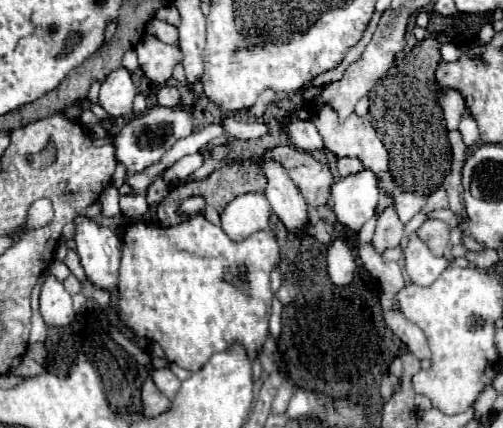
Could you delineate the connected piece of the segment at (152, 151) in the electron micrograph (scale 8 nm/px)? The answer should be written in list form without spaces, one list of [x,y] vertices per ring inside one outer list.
[[[183,101],[177,107],[161,107],[161,105],[149,107],[141,115],[135,115],[133,119],[129,119],[117,133],[109,133],[101,139],[95,139],[95,143],[113,145],[115,161],[125,165],[127,175],[143,173],[149,165],[159,163],[165,151],[169,151],[175,145],[175,141],[189,137],[193,133],[193,109],[195,109],[193,103],[183,103]]]

